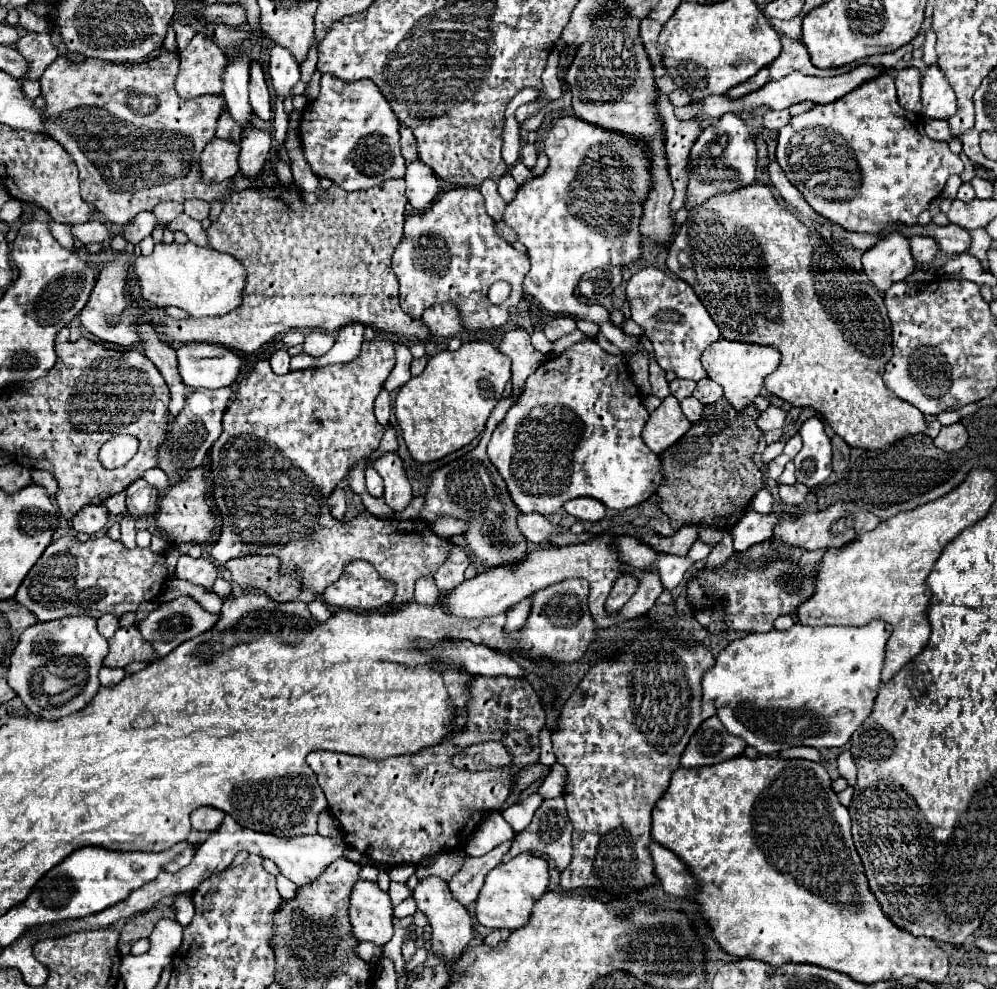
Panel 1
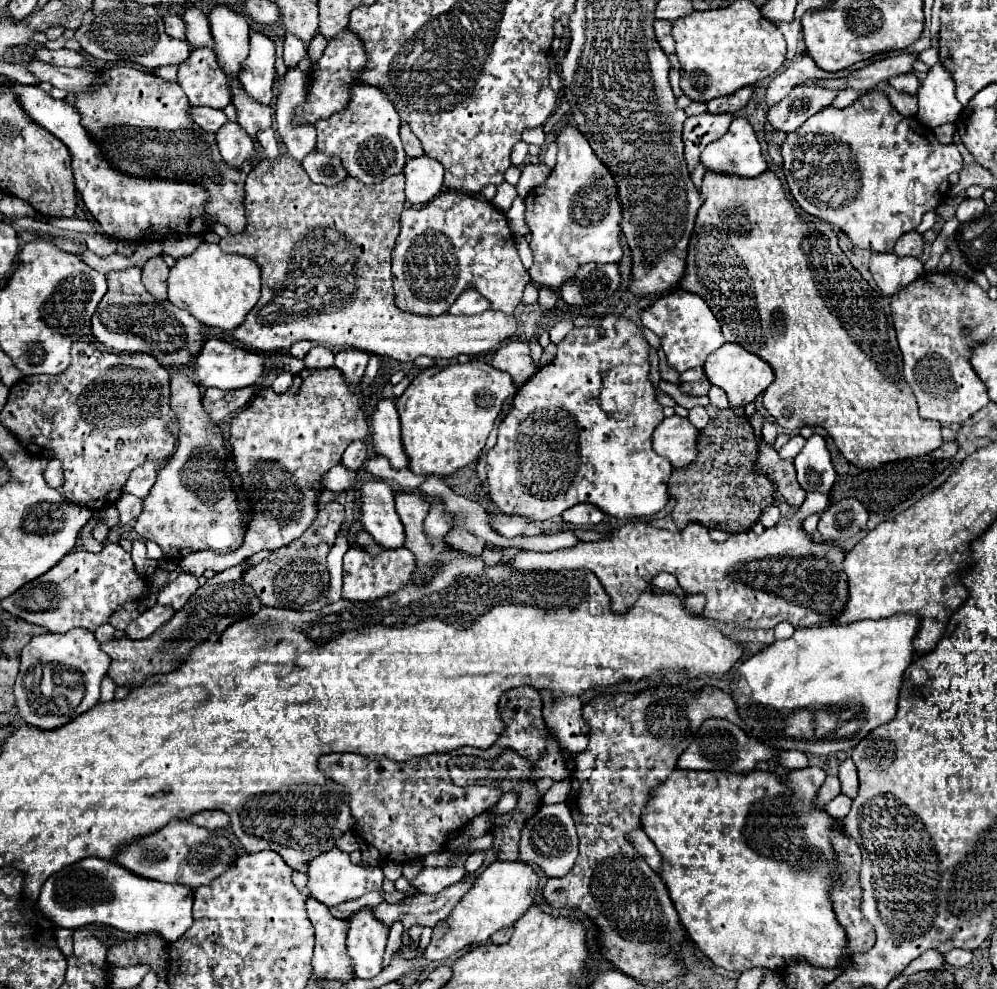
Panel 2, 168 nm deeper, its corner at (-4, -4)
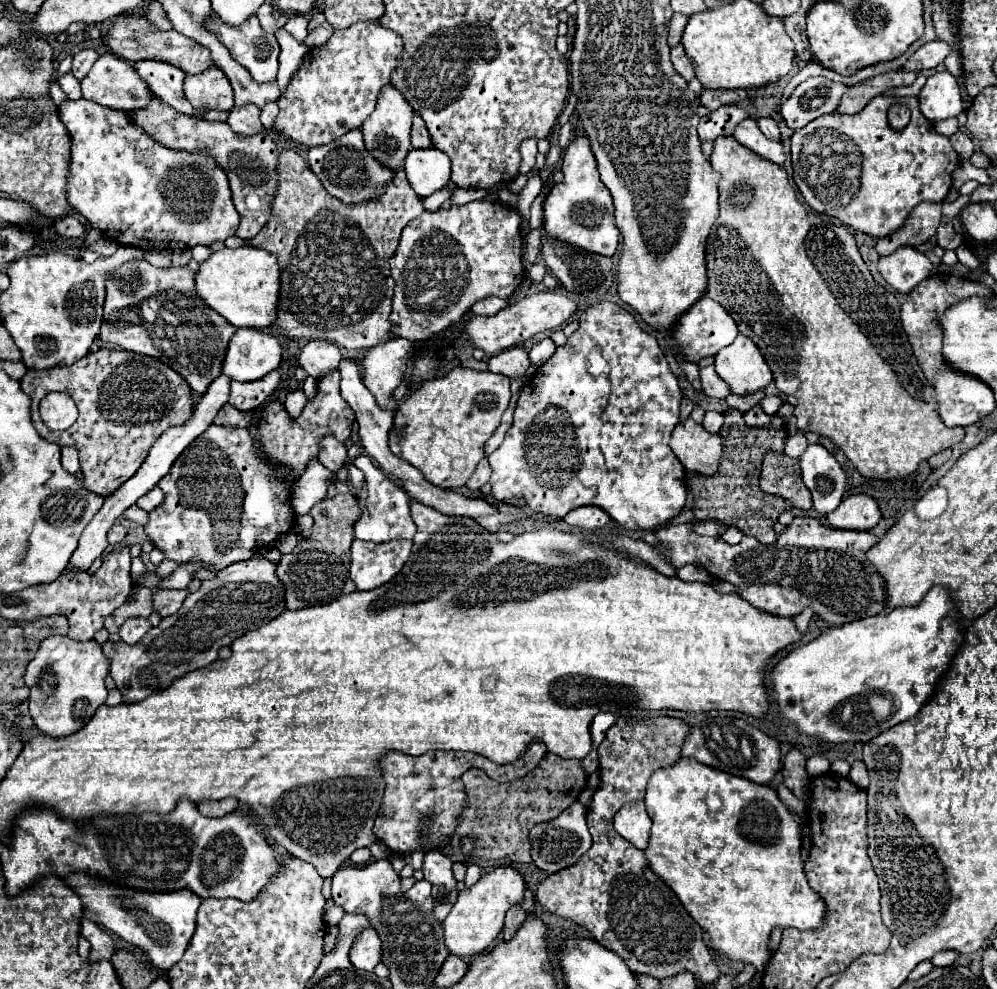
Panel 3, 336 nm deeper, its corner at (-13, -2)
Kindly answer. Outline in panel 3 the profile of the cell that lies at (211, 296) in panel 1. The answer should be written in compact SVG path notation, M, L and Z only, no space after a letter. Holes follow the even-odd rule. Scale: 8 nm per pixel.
M253 246L235 250L223 248L199 264L195 274L195 290L209 308L219 312L235 328L269 328L275 320L279 298L277 258Z

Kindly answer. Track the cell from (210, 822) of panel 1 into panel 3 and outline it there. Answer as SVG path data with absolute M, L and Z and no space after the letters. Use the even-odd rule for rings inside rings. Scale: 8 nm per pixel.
M225 798L219 802L201 802L197 808L207 818L223 818L223 816L235 812L239 808L239 802L235 798Z

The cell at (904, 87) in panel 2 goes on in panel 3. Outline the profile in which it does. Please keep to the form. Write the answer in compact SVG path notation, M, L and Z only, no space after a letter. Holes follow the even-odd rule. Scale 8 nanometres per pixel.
M897 70L897 72L885 72L885 74L879 74L871 80L865 80L853 88L849 88L841 102L839 102L839 112L843 114L855 114L855 112L861 112L867 102L873 98L873 96L879 96L883 94L887 88L895 88L895 86L911 86L917 78L917 72L907 72L907 70Z

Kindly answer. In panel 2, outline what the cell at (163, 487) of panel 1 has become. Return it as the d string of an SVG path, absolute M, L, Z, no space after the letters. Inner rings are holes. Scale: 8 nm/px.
M144 462L138 468L134 468L134 472L128 476L122 494L134 494L138 498L146 498L150 488L156 482L156 474L158 474L158 464L154 462Z

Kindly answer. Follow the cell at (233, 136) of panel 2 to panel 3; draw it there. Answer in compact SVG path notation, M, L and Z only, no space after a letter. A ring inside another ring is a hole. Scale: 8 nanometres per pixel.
M235 106L227 118L227 124L235 134L241 136L255 136L263 132L263 124L259 120L259 108L255 106L243 106L243 108Z

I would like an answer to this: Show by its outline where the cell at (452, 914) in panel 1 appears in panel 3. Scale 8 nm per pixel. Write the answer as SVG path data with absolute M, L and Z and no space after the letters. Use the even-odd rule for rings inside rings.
M429 850L423 860L423 874L425 880L431 882L433 886L445 886L445 890L455 890L457 880L451 870L451 860L443 856L439 850Z

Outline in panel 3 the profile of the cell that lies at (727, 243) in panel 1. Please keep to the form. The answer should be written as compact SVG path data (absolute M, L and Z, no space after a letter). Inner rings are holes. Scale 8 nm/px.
M731 136L729 138L717 138L713 152L711 152L711 168L721 176L719 180L719 218L715 220L711 234L707 238L707 290L705 294L719 302L729 314L731 318L737 322L739 332L747 338L751 338L757 348L761 350L763 358L767 360L773 376L775 376L775 386L777 390L781 390L783 394L789 394L797 400L795 404L795 412L793 416L797 418L797 428L803 432L817 432L821 436L831 438L843 452L845 456L855 464L855 468L861 472L861 476L865 478L881 478L881 480L891 480L891 478L901 478L907 476L911 472L917 470L921 460L927 460L929 456L937 454L939 450L951 448L953 444L961 442L965 432L963 428L947 428L937 410L935 410L935 396L931 386L923 380L921 368L913 356L911 344L907 340L907 334L903 332L901 320L899 320L899 300L895 298L893 292L889 292L887 288L883 288L879 282L875 282L875 278L869 274L867 264L863 262L855 238L849 232L849 228L845 224L841 224L837 218L819 214L813 216L795 196L793 186L789 184L787 172L777 166L777 164L769 164L767 160L759 158L757 154L753 154L751 150L747 152L747 148L743 148L741 144L737 144ZM851 278L859 278L861 286L857 290L849 290L847 284Z

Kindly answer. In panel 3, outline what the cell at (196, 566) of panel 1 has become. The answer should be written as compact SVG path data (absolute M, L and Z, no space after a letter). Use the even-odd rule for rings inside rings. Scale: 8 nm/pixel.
M159 590L157 594L153 594L153 608L165 618L171 616L175 612L179 612L179 608L183 606L183 600L187 598L189 590Z

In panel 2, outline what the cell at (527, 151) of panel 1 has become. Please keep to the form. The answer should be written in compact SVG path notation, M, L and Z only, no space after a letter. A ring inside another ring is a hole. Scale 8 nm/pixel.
M526 164L526 166L522 168L522 176L520 176L518 184L516 184L518 196L526 198L528 192L530 192L534 186L540 186L540 184L548 178L548 174L550 174L550 168L548 168L546 164L536 164L536 166L534 166L534 164Z

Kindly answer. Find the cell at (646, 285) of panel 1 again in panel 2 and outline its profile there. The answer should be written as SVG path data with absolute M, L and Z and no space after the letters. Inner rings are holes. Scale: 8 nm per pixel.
M674 290L658 298L648 310L642 312L640 320L646 328L650 328L662 340L662 350L668 358L668 364L680 374L690 368L702 366L706 356L718 350L726 342L722 336L720 324L714 318L712 310L706 306L706 302L702 302L702 298L686 290Z

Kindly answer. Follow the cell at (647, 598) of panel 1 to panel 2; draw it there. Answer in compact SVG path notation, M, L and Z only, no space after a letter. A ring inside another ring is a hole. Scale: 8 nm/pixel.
M808 494L806 502L796 514L782 516L778 524L764 530L764 534L754 534L752 530L748 530L748 532L732 534L722 544L714 542L702 524L692 522L684 530L666 532L650 524L636 522L636 524L626 524L620 530L614 530L612 538L600 540L600 542L580 542L574 548L564 548L564 550L556 550L548 554L522 550L510 560L510 564L514 564L514 570L588 568L600 578L602 586L612 596L612 608L616 612L624 612L628 606L632 606L638 600L638 594L642 594L642 590L652 590L652 578L658 572L670 572L670 574L678 574L678 584L684 590L688 590L690 594L702 592L706 596L706 608L702 614L714 622L720 622L726 626L752 628L752 630L774 628L778 622L784 622L784 620L788 620L794 628L818 626L838 618L844 612L846 600L848 600L848 578L842 568L842 560L846 552L836 542L816 542L802 530L804 518L814 512L822 512L828 504L830 504L828 496Z

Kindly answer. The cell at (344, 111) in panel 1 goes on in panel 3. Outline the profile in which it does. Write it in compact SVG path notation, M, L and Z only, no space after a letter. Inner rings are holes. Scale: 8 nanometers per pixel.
M391 84L383 86L377 98L377 106L371 112L371 116L361 124L361 134L365 140L365 148L367 152L371 152L371 156L375 156L375 160L379 160L379 164L383 164L385 168L397 170L407 152L411 150L409 144L409 132L411 132L411 120L413 120L413 108L409 106L409 102L401 96L399 90L395 90Z

